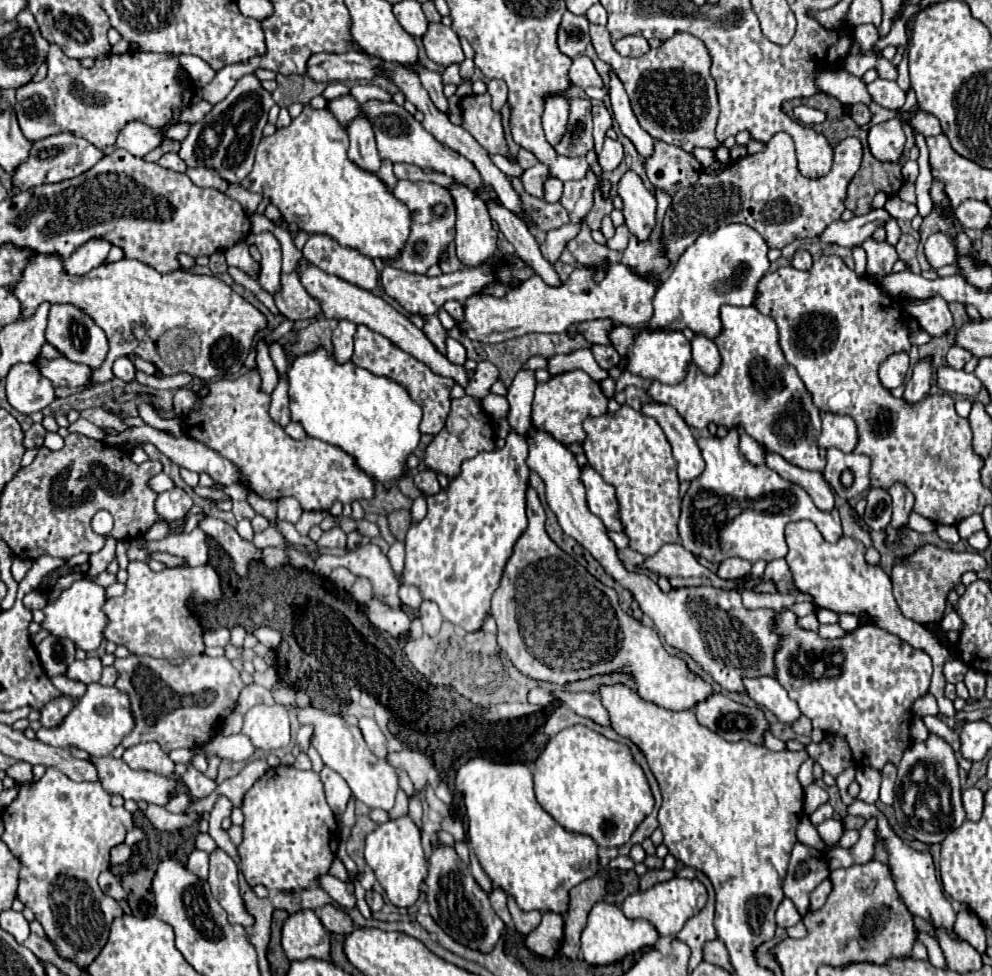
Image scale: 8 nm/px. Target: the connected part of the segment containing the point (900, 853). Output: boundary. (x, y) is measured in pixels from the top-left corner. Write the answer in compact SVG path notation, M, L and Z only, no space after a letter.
M856 800L854 804L850 804L850 806L848 806L848 814L862 816L862 818L872 818L872 816L874 816L874 818L878 820L878 830L876 830L876 834L878 834L878 838L880 838L880 840L886 840L886 848L888 848L888 854L890 854L888 866L890 866L892 876L894 876L894 880L896 880L896 890L898 890L900 898L906 902L908 910L910 910L914 916L920 916L920 918L924 918L926 922L936 924L936 928L948 928L948 936L956 936L956 940L960 940L960 938L958 938L958 934L954 932L956 912L952 910L950 900L944 896L944 892L942 892L942 888L940 888L940 884L938 884L938 880L936 880L936 872L934 872L934 862L932 862L932 856L930 856L928 852L916 852L916 850L912 850L912 848L910 848L908 844L904 844L898 836L894 836L894 832L892 832L892 828L890 828L890 824L886 822L886 818L880 814L880 810L878 810L874 804L866 804L866 802Z

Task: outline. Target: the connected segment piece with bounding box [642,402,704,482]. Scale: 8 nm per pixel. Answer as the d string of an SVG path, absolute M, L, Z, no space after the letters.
M654 402L644 404L642 412L656 418L662 430L666 432L666 438L672 446L672 454L678 462L678 480L680 482L696 480L696 476L704 472L704 458L686 422L678 416L678 412L672 406L666 404L654 404Z

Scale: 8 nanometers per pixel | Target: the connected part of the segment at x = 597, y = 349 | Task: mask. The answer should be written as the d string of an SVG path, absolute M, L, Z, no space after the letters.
M592 344L592 354L596 358L596 362L600 364L600 368L604 370L610 370L612 366L616 366L620 362L620 356L618 352L612 348L612 346L602 346L602 344Z

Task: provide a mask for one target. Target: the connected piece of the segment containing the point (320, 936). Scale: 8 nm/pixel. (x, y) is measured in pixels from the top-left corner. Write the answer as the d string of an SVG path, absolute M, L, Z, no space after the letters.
M302 908L286 918L282 926L282 948L290 960L328 960L330 940L316 912Z

